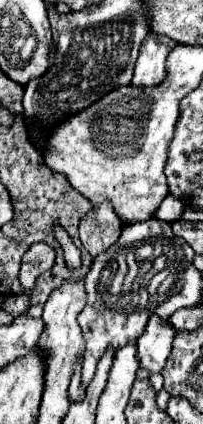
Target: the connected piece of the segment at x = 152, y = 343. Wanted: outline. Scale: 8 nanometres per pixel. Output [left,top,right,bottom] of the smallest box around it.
[136,315,174,375]

